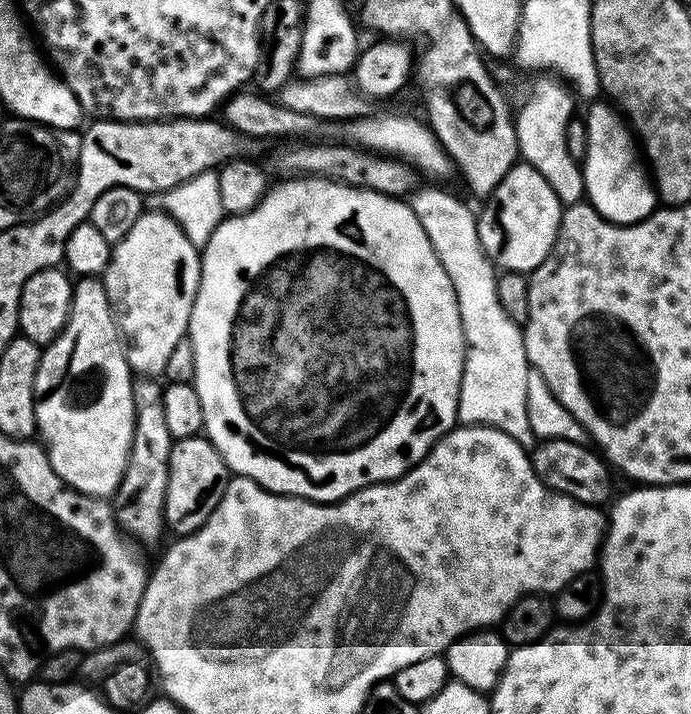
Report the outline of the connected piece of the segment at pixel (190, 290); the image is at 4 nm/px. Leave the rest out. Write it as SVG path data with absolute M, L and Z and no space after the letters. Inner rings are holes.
M164 210L144 211L138 222L134 222L130 234L126 234L126 238L122 238L122 242L113 247L108 268L102 273L102 279L108 301L116 313L116 327L120 329L125 347L124 356L133 373L159 377L170 359L171 352L174 351L174 346L178 346L178 342L188 336L190 314L200 285L200 258L201 253L191 244L182 226Z

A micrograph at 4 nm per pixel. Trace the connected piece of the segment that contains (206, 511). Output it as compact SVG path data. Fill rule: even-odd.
M203 435L177 440L172 445L168 485L166 486L166 510L164 522L180 536L197 532L214 514L222 494L226 490L230 473L222 454Z

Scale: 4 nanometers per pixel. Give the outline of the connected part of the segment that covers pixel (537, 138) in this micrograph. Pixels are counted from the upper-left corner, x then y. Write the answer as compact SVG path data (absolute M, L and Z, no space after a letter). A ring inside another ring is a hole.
M540 74L536 81L528 88L528 97L514 112L519 159L525 164L534 166L546 182L550 182L550 190L558 194L561 205L579 204L585 199L584 169L581 161L570 154L570 146L566 146L566 130L568 123L574 118L572 100L574 92L563 79L552 74Z

